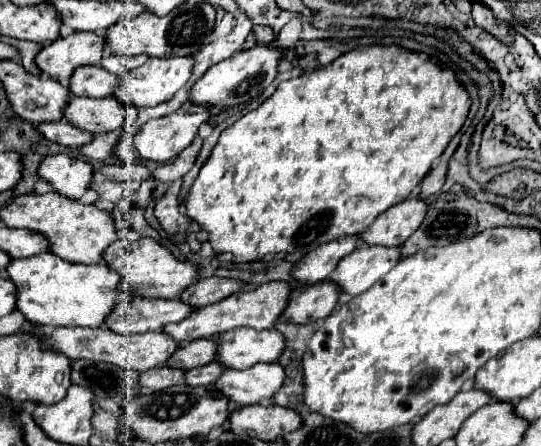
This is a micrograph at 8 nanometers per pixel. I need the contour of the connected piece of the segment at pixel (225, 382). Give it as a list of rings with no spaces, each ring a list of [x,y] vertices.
[[[277,362],[273,364],[255,364],[245,370],[229,370],[223,372],[213,384],[207,388],[223,394],[235,406],[247,404],[271,404],[273,394],[283,384],[285,372]]]

